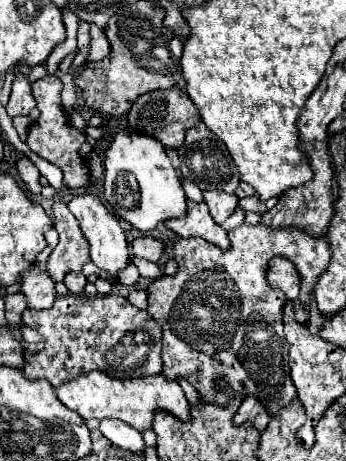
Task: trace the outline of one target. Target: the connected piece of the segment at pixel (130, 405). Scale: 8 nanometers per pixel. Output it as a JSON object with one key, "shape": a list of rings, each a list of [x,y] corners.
{"shape":[[[93,370],[89,374],[83,374],[67,384],[63,384],[61,388],[57,386],[55,394],[67,408],[77,412],[85,420],[117,418],[117,420],[123,420],[125,424],[133,426],[139,432],[149,430],[153,426],[153,416],[157,412],[169,412],[171,416],[183,420],[183,422],[191,420],[191,406],[183,394],[183,388],[173,380],[165,380],[161,374],[145,376],[141,380],[113,380],[111,376],[105,376],[105,372]]]}

